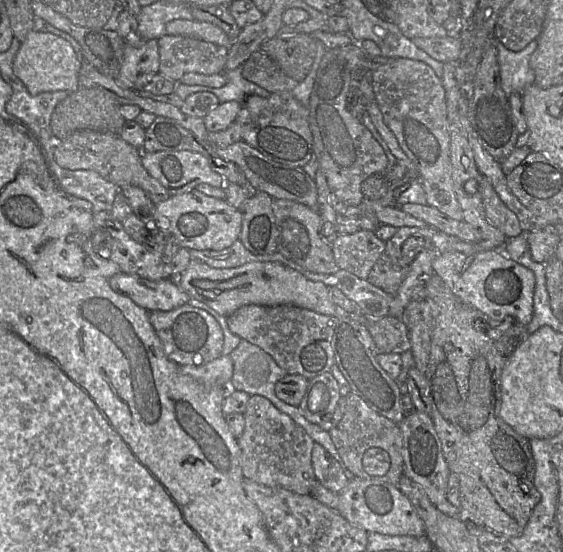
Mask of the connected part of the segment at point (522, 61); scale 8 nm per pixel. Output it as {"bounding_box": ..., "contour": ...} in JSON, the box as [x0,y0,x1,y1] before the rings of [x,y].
{"bounding_box":[496,39,538,95],"contour":[[[538,39],[520,52],[509,50],[500,41],[496,43],[502,88],[507,95],[524,92],[527,87],[535,83],[530,58],[537,48],[537,43]]]}

